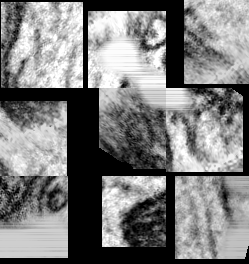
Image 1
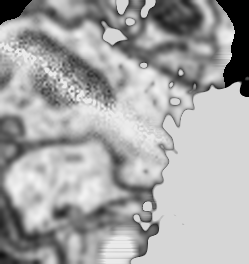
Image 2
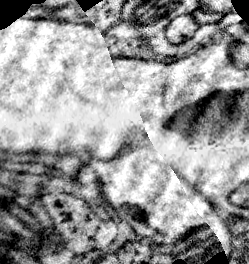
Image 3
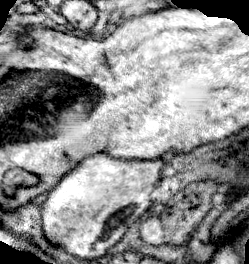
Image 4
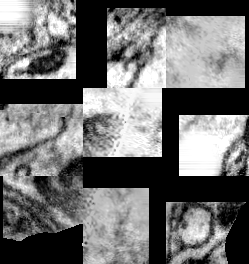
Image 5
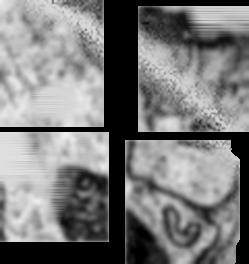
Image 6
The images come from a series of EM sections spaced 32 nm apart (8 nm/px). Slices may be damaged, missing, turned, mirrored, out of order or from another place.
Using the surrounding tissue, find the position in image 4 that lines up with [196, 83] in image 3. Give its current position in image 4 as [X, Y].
[79, 65]

